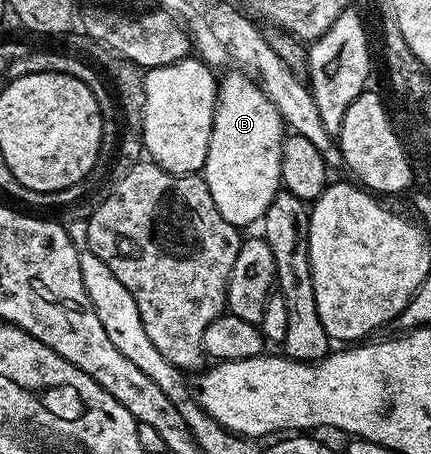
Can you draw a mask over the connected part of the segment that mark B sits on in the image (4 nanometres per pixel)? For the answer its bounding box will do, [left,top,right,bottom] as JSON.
[204,72,284,228]

